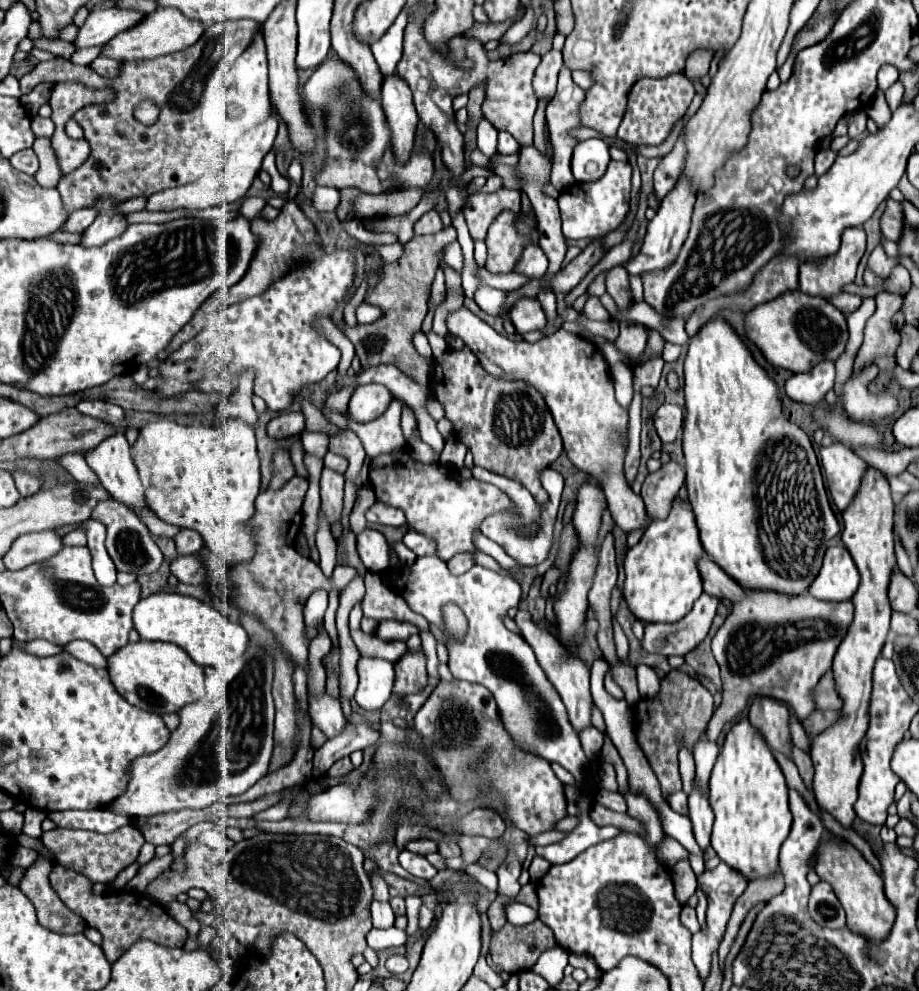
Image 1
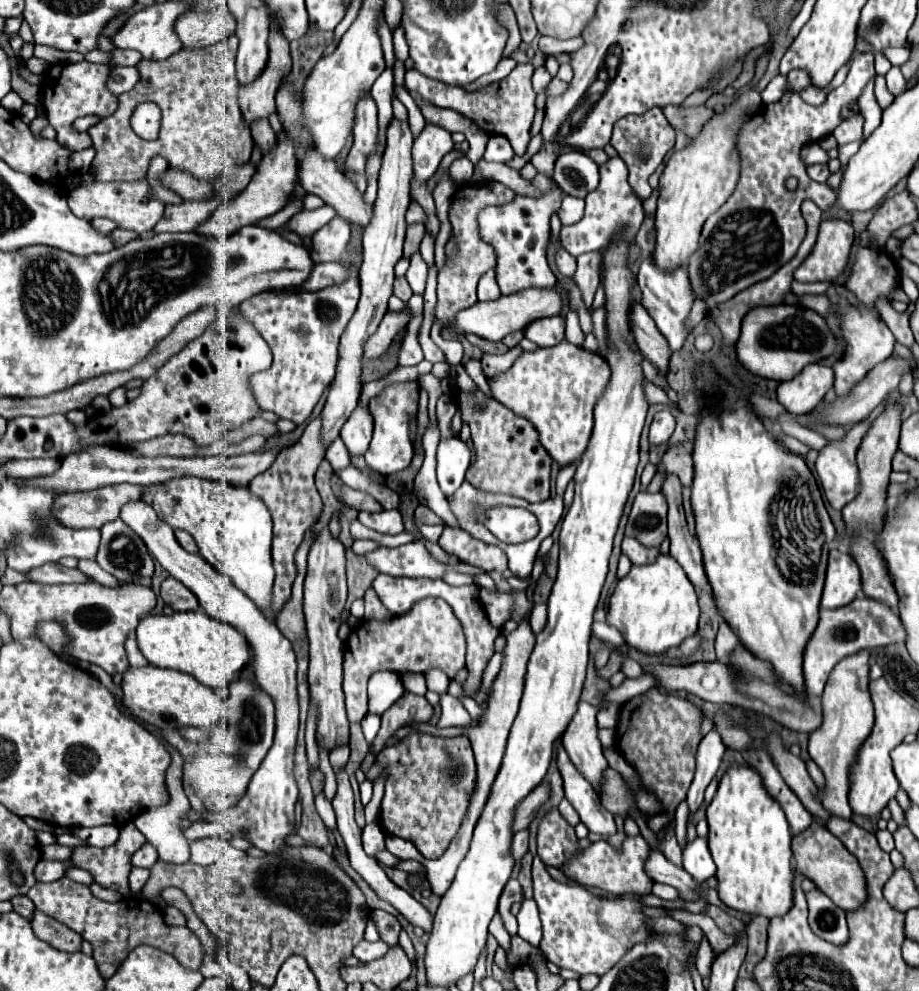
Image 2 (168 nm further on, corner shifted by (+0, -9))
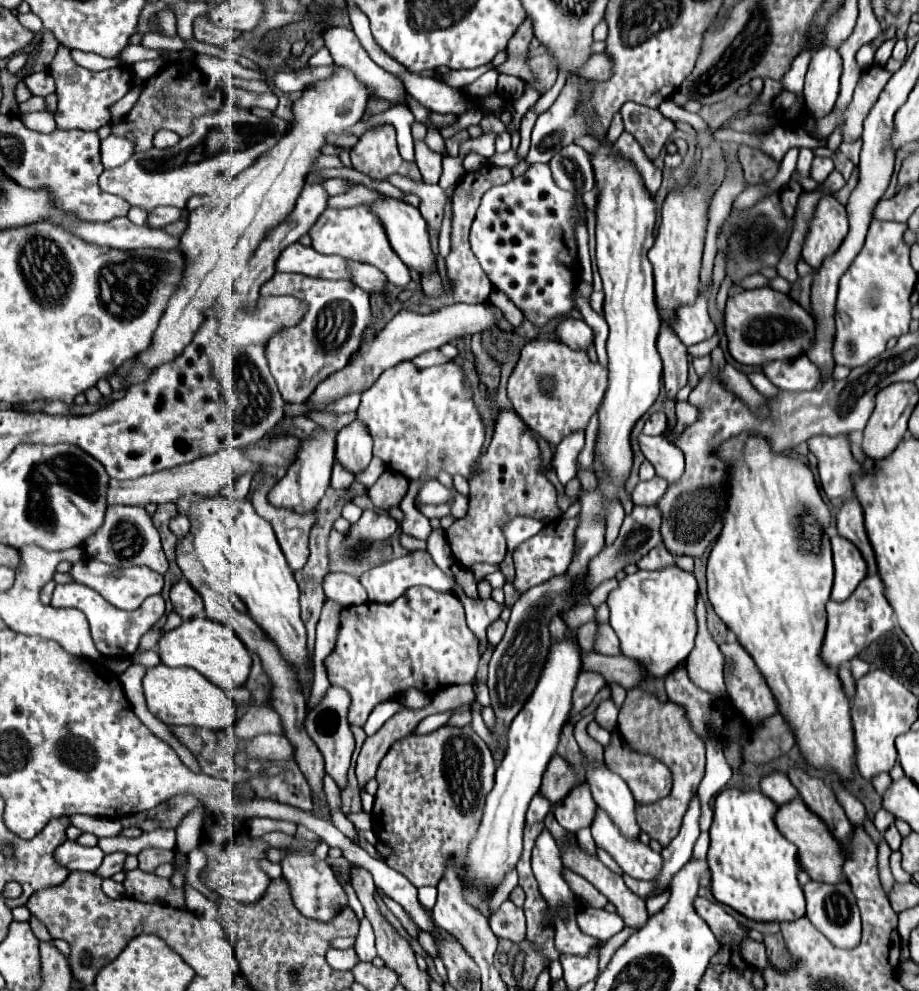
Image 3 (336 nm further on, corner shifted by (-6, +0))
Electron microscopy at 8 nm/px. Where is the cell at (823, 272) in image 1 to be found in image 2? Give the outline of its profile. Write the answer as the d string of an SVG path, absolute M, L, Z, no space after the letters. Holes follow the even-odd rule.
M821 221L817 243L809 257L799 265L795 279L799 283L841 279L849 263L853 241L855 233L849 221Z

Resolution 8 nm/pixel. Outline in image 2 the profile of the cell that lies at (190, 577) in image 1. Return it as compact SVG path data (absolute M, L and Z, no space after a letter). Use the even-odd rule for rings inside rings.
M167 577L161 585L161 597L167 605L171 605L175 611L197 611L199 603L197 597L175 577Z

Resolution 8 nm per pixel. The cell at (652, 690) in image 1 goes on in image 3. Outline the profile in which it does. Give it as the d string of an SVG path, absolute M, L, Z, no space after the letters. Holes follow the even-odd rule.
M601 624L595 636L595 652L605 654L605 656L615 656L619 654L619 640L615 632L609 628L609 624Z

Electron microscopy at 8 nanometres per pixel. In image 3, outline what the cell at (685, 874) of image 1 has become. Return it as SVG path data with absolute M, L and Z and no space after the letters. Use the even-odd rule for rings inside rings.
M639 688L627 690L627 698L619 710L619 732L633 750L659 758L673 772L673 790L667 798L655 804L637 806L637 820L641 830L649 834L649 838L657 840L661 846L667 846L679 834L689 802L695 796L699 782L703 780L705 744L699 740L699 736L693 734L681 706L673 702L661 704L653 694Z

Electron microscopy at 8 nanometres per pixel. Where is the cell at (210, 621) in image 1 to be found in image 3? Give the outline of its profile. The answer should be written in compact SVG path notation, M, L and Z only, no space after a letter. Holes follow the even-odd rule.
M193 618L183 622L179 628L167 632L159 640L159 656L161 662L169 668L195 668L209 682L223 690L235 690L243 686L251 672L251 656L247 646L231 632L231 628L223 628L223 624L215 624L207 618Z

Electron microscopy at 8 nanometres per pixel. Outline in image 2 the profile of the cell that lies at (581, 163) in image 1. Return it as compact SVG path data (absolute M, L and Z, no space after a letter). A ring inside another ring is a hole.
M565 153L557 159L553 179L565 195L583 199L599 185L599 165L587 153Z

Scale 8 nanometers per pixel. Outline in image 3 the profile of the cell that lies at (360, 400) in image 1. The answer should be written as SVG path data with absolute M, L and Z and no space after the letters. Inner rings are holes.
M355 420L337 434L335 460L353 476L357 476L371 462L371 446L373 446L373 440L367 428L363 428L363 424Z

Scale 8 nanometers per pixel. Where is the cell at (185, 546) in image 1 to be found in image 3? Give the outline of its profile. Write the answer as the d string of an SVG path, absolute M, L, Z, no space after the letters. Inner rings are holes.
M177 514L177 516L173 516L173 518L169 520L169 528L173 530L173 534L175 534L177 538L183 538L183 536L187 536L187 532L191 530L191 522L189 522L189 518L187 518L185 514Z

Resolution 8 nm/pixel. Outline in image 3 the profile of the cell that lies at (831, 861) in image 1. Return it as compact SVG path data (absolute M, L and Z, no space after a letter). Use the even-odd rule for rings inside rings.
M797 796L791 802L783 804L777 808L775 814L775 824L779 828L779 832L797 846L797 858L799 858L799 866L811 876L811 880L815 882L825 882L825 884L835 884L839 880L845 880L843 876L843 854L839 848L839 842L835 838L831 838L829 828L823 824L823 820L819 820L819 816L815 816L805 804L803 800Z

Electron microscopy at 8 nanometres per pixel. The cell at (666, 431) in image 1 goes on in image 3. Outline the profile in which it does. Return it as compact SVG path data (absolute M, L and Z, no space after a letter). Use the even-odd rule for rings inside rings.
M655 412L649 416L649 420L643 426L643 434L647 436L661 436L667 430L667 418L663 412Z

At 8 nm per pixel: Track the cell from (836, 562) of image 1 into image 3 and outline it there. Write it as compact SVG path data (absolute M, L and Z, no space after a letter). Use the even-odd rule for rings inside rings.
M833 536L833 562L835 562L835 582L831 590L831 600L843 602L847 600L857 584L867 576L867 564L855 544L847 542L847 538Z

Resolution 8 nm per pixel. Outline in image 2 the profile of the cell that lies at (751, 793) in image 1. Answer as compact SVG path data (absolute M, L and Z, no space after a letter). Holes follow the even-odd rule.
M731 763L707 807L707 823L721 901L731 909L767 919L787 913L793 899L793 835L779 801L769 797L753 767Z

